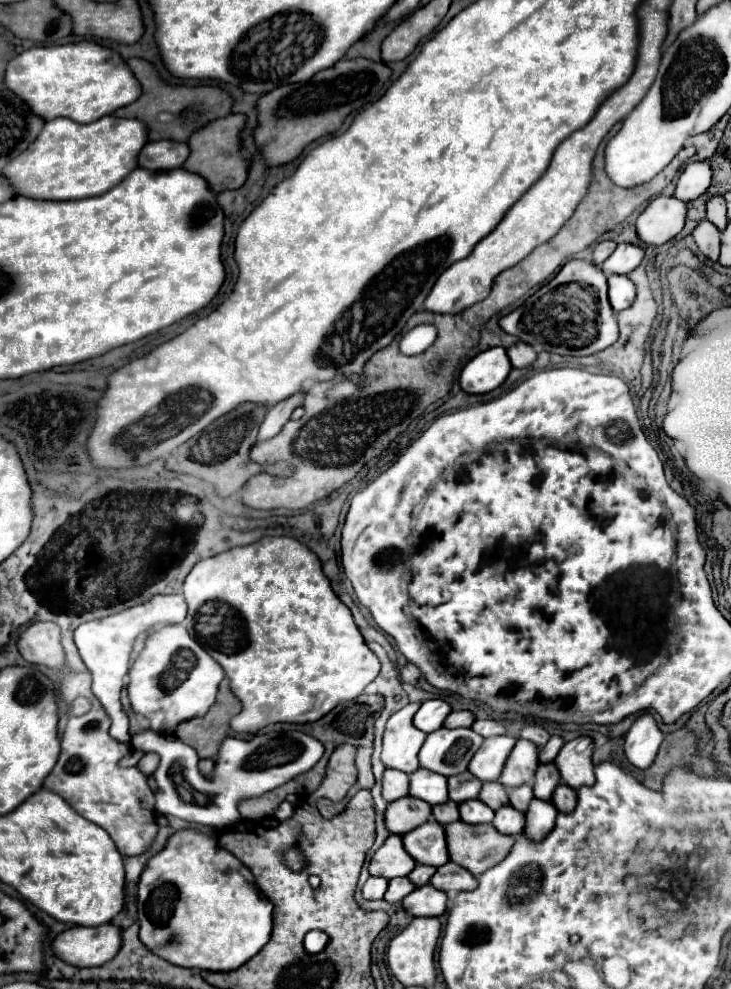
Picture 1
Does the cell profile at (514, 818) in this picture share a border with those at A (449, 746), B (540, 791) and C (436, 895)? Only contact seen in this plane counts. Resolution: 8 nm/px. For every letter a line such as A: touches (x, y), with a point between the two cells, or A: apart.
A: apart
B: apart
C: apart

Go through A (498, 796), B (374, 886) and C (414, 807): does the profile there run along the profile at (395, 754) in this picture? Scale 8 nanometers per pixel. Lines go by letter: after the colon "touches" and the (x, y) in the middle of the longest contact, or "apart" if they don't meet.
A: apart
B: apart
C: apart

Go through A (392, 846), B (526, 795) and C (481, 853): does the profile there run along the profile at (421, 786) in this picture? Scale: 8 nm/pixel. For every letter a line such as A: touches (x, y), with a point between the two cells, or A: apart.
A: apart
B: apart
C: apart

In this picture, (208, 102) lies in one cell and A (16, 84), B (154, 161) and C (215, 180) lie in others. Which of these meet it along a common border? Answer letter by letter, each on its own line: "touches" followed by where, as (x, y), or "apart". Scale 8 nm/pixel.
A: touches (138, 83)
B: touches (167, 139)
C: touches (206, 123)

